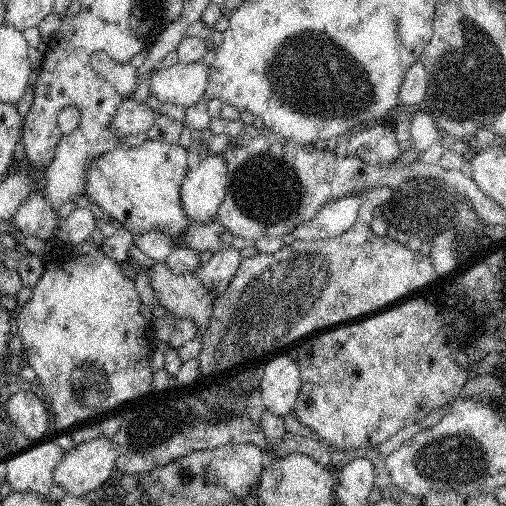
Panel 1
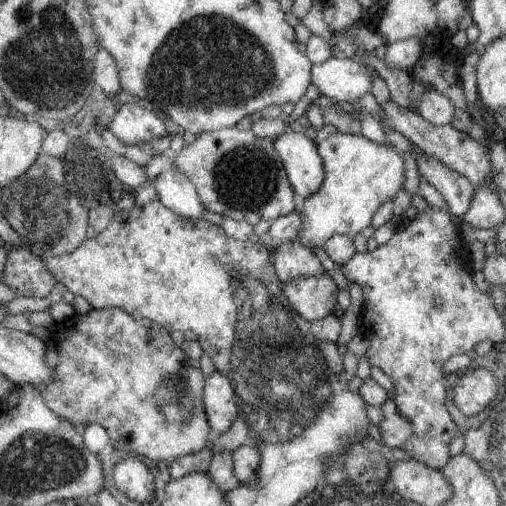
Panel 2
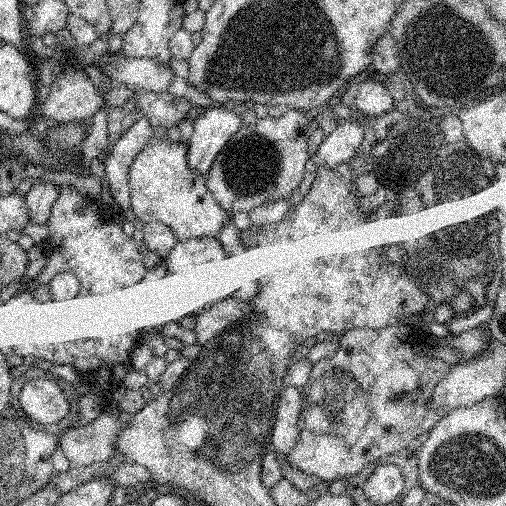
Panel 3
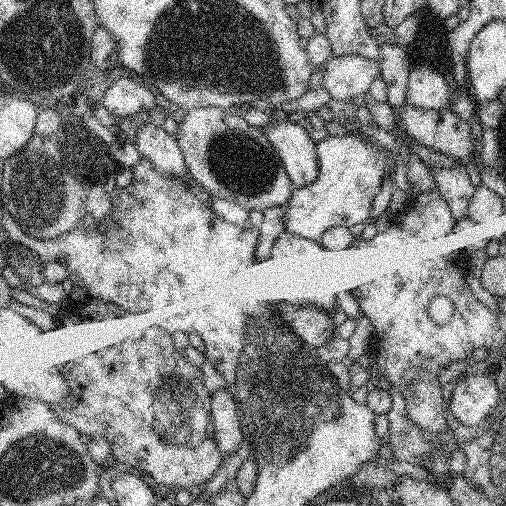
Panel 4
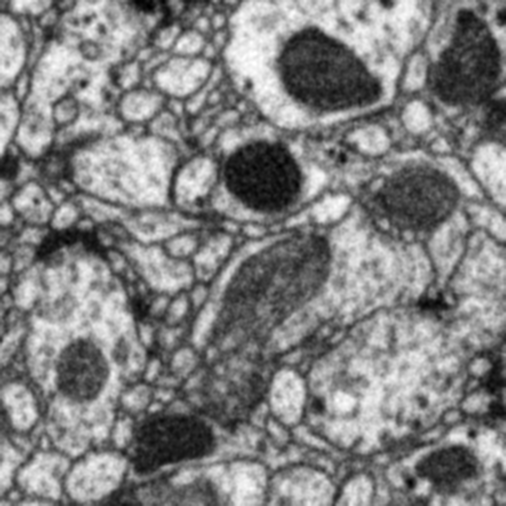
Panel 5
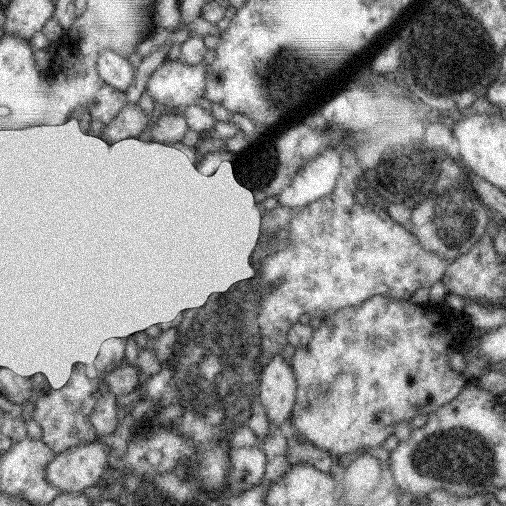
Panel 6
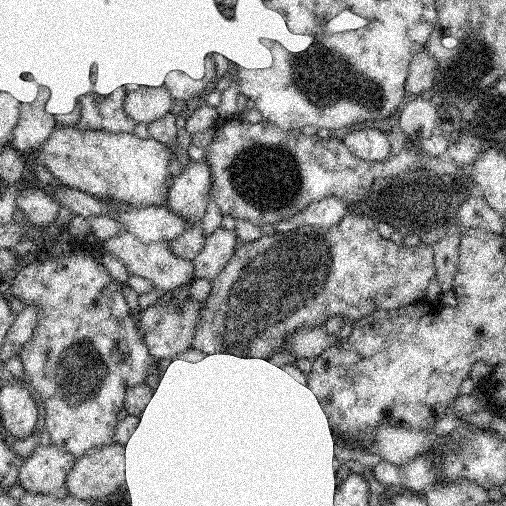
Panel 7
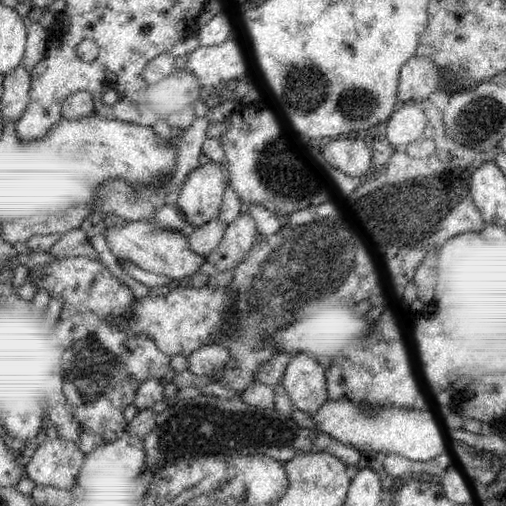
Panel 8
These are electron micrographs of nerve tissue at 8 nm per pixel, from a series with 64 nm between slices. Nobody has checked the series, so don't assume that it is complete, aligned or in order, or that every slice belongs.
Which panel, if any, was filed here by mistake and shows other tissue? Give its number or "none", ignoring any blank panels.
none

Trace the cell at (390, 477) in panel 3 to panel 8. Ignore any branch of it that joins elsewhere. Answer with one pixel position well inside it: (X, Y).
(365, 488)

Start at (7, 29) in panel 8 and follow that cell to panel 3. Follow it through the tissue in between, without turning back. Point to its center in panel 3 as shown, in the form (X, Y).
(7, 80)

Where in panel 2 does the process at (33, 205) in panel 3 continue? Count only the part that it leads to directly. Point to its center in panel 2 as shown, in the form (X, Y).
(458, 192)

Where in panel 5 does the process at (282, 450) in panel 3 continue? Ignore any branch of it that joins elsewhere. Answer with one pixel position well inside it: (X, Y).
(287, 395)

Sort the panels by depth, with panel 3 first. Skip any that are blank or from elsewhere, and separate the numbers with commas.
3, 4, 2, 6, 1, 5, 7, 8

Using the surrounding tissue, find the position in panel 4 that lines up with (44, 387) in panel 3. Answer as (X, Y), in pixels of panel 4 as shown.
(468, 381)

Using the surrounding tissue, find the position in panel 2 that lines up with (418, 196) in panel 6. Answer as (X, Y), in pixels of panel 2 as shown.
(80, 204)

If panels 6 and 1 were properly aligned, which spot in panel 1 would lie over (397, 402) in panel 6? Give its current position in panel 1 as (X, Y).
(399, 400)

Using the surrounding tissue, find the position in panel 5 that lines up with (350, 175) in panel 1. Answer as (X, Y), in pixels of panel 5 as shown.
(344, 163)

